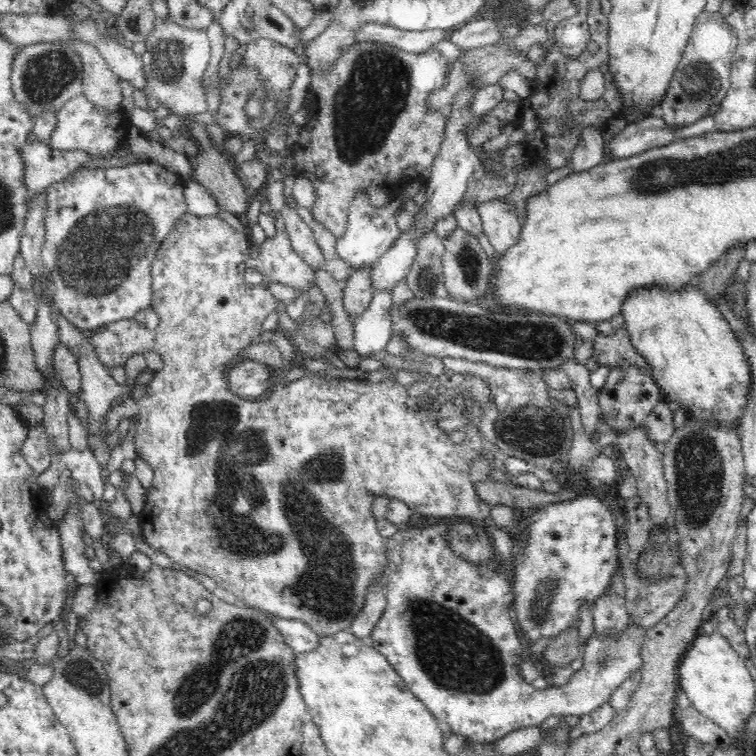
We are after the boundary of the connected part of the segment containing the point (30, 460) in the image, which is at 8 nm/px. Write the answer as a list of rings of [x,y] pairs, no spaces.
[[[43,425],[29,426],[28,434],[21,448],[27,463],[38,474],[42,474],[51,465],[49,440]]]

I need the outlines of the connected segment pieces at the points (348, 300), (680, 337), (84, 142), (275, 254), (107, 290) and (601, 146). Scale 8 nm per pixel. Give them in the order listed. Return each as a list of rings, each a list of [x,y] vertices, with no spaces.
[[[372,266],[351,270],[343,288],[343,306],[352,321],[356,321],[370,306],[375,291],[371,281]]]
[[[695,285],[684,286],[682,290],[648,286],[632,290],[622,304],[621,313],[631,343],[651,367],[651,376],[659,386],[663,400],[677,402],[688,410],[688,415],[696,422],[713,419],[721,423],[721,428],[735,424],[740,433],[740,418],[744,416],[744,408],[750,398],[751,365],[737,335],[716,305]]]
[[[84,94],[70,100],[58,113],[57,124],[48,144],[54,150],[80,150],[88,153],[92,159],[112,156],[127,144],[130,123],[126,120],[122,108],[114,113],[108,113],[94,107]]]
[[[287,232],[284,234],[276,234],[274,238],[268,238],[260,244],[258,256],[248,260],[246,264],[248,267],[255,268],[260,274],[266,276],[268,280],[271,280],[271,282],[278,282],[278,284],[290,286],[290,288],[301,292],[300,296],[306,295],[308,290],[312,290],[312,288],[316,286],[314,271],[304,262],[301,256],[298,256],[298,254],[292,250]]]
[[[137,163],[128,164],[128,166],[114,166],[114,168],[81,168],[72,172],[64,180],[52,184],[46,190],[46,198],[48,201],[48,212],[46,213],[46,232],[45,241],[42,245],[41,255],[44,264],[49,269],[51,280],[53,281],[53,300],[58,306],[58,312],[66,317],[68,321],[74,323],[79,329],[96,330],[100,326],[106,324],[117,323],[118,320],[134,319],[138,312],[144,312],[150,309],[150,296],[152,296],[152,266],[155,258],[155,253],[160,245],[168,238],[172,228],[177,226],[178,222],[182,220],[182,216],[188,213],[187,204],[184,194],[185,180],[177,174],[168,171],[166,168],[153,163]]]
[[[592,125],[584,127],[578,138],[576,149],[566,164],[572,165],[572,172],[591,170],[603,162],[605,146],[601,130],[592,127]]]

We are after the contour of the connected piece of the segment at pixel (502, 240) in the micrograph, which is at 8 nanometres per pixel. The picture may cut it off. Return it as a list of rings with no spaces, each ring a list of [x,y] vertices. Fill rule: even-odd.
[[[494,198],[476,205],[483,223],[483,232],[488,237],[497,257],[518,244],[522,233],[522,222],[519,221],[514,209],[504,198]]]

